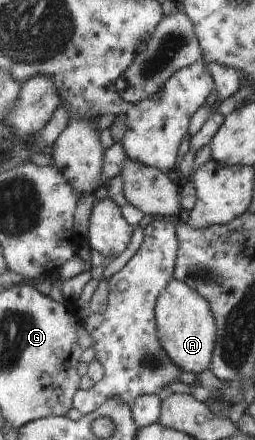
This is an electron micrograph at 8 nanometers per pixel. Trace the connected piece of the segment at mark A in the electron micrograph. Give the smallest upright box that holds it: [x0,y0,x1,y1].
[157,278,219,374]

